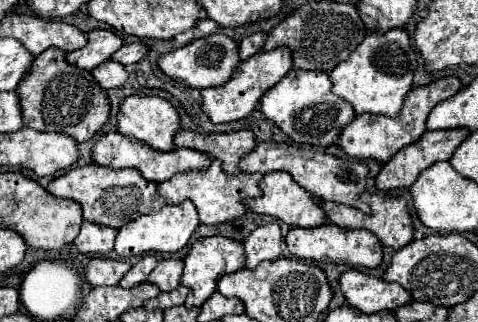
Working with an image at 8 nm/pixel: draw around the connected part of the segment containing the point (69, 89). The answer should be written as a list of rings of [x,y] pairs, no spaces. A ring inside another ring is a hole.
[[[59,47],[45,49],[35,57],[33,67],[17,87],[17,93],[21,95],[25,127],[31,127],[35,131],[65,133],[79,143],[89,141],[97,131],[101,131],[111,115],[111,103],[105,91],[97,87],[91,71],[67,63],[65,53]]]

